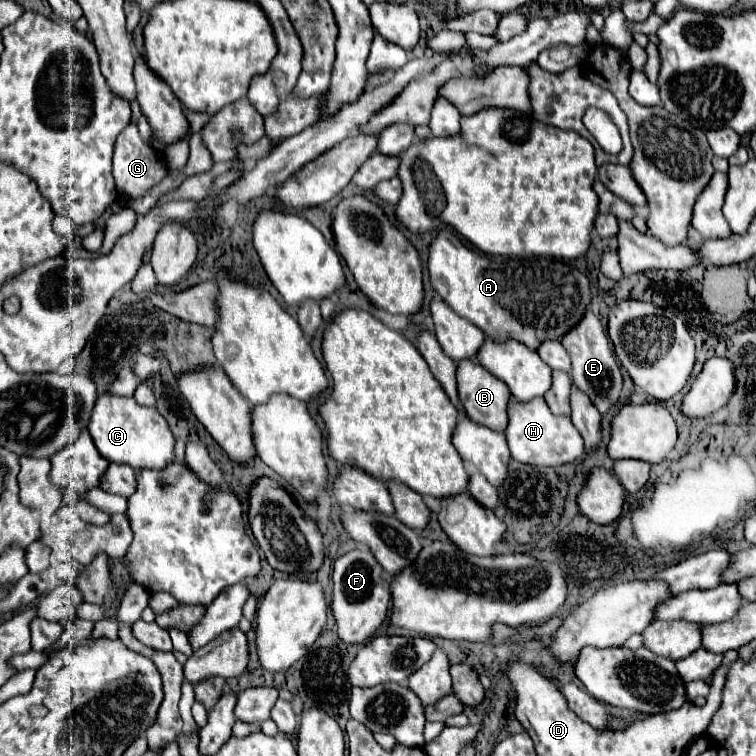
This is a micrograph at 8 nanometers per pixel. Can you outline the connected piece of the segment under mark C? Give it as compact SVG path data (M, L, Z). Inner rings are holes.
M101 393L91 415L89 433L95 441L95 447L107 461L131 465L137 471L161 471L175 459L175 439L169 431L167 421L159 415L157 407L141 407L133 397L125 399Z

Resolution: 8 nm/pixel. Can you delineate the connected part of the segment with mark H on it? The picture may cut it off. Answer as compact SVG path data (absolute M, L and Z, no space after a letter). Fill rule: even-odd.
M537 397L529 403L519 403L515 399L509 399L507 403L507 445L511 451L511 457L519 463L527 465L539 465L539 467L555 467L563 463L571 463L585 455L583 439L579 431L573 427L569 415L553 415L545 403L543 397Z

